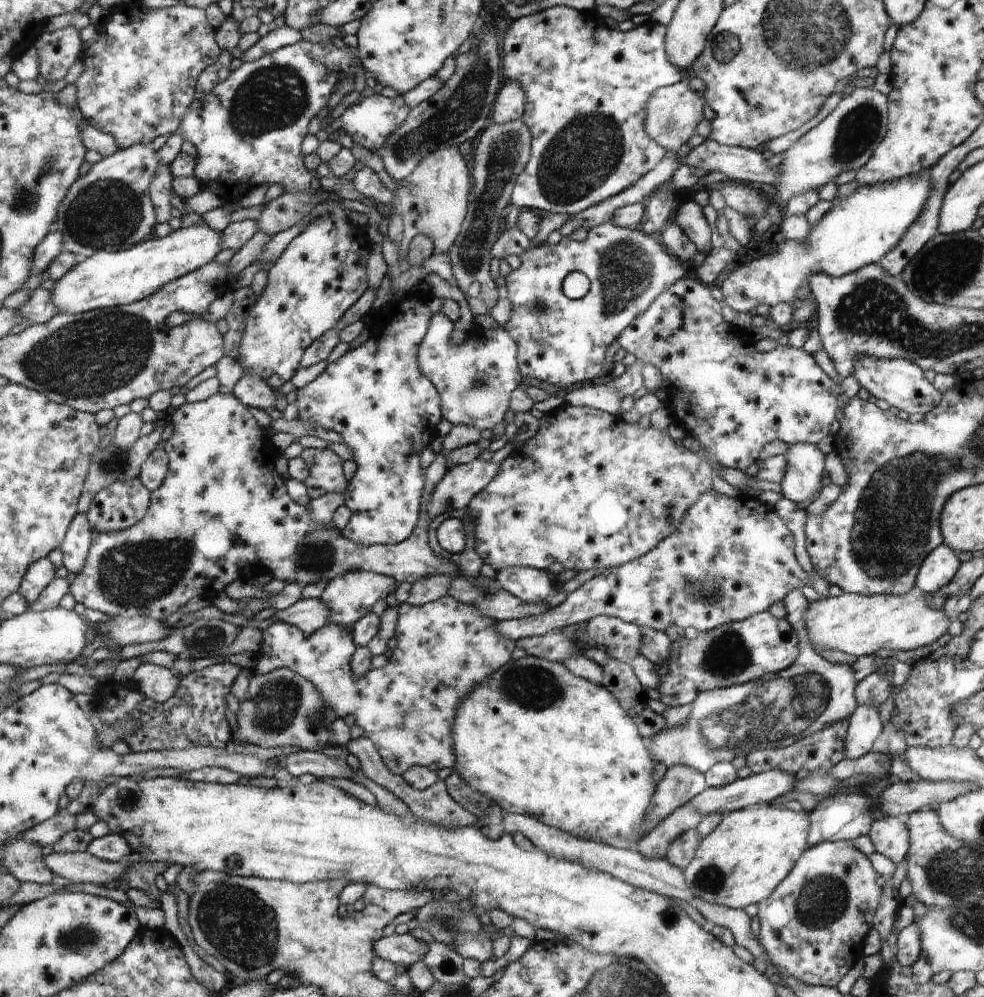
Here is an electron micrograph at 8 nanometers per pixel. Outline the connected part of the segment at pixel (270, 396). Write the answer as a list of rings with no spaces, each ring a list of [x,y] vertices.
[[[245,375],[237,382],[233,393],[238,395],[248,407],[263,409],[266,412],[276,408],[276,392],[257,375]]]

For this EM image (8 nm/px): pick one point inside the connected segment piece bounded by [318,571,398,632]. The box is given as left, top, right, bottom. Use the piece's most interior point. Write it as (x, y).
(348, 598)

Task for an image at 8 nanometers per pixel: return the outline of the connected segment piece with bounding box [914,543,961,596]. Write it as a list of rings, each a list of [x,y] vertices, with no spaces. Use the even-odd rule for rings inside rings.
[[[945,543],[938,546],[920,566],[914,589],[932,596],[955,579],[961,565],[956,554]]]

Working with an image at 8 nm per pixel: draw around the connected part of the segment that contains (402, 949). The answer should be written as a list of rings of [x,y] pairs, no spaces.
[[[390,934],[379,939],[373,947],[375,957],[387,959],[399,968],[408,970],[416,962],[424,959],[429,947],[426,943],[414,938],[412,934]]]

